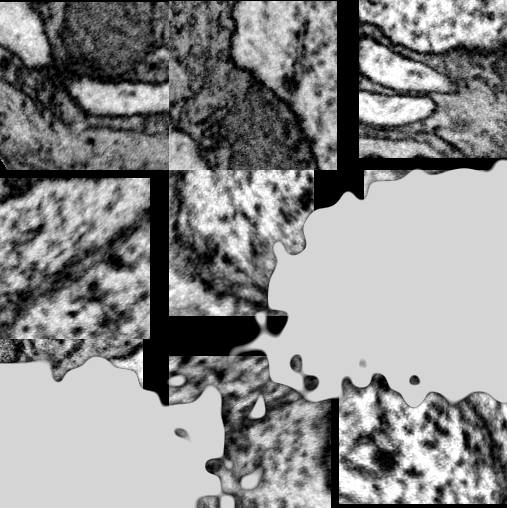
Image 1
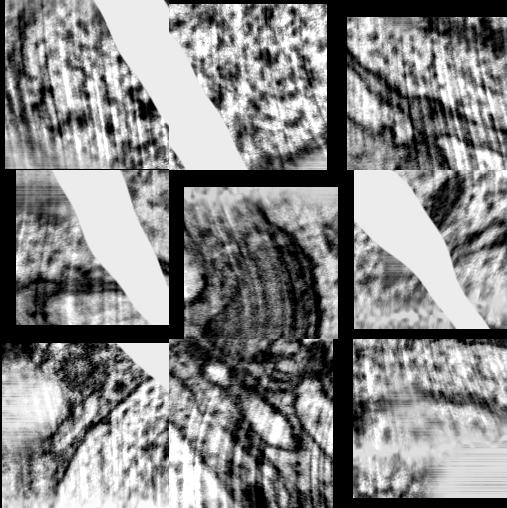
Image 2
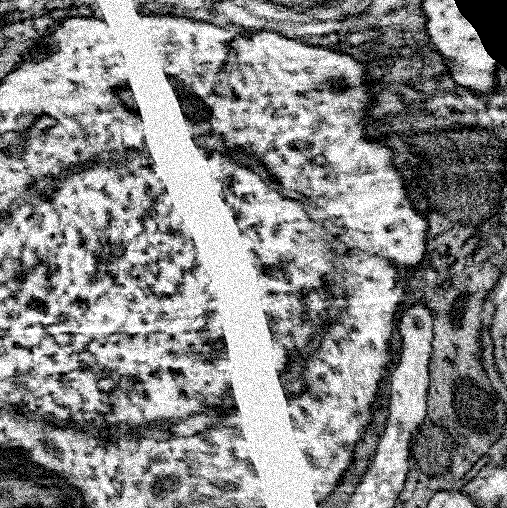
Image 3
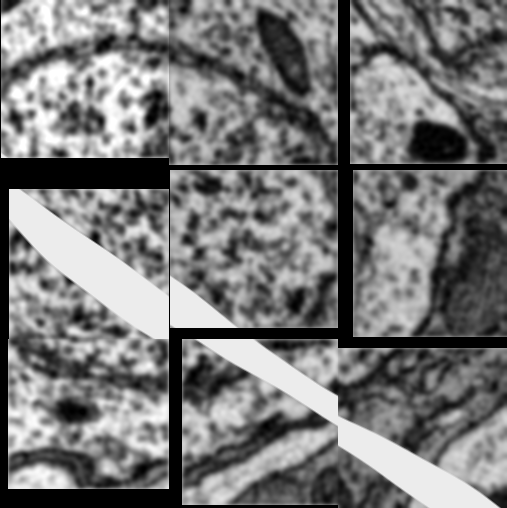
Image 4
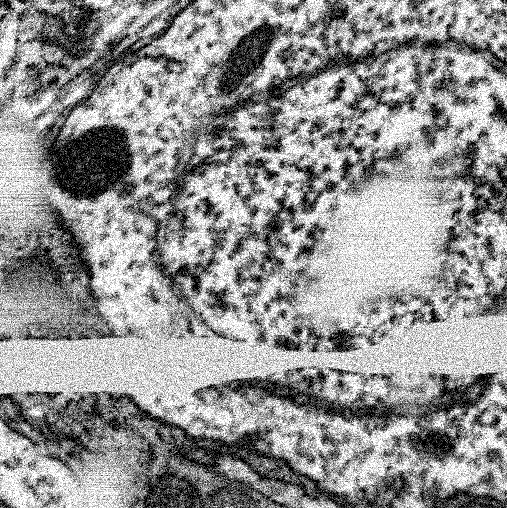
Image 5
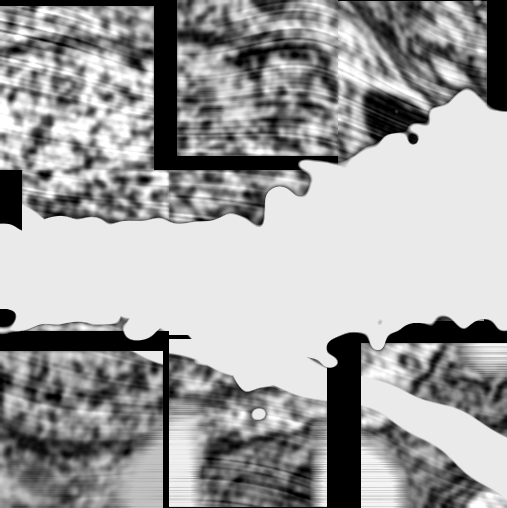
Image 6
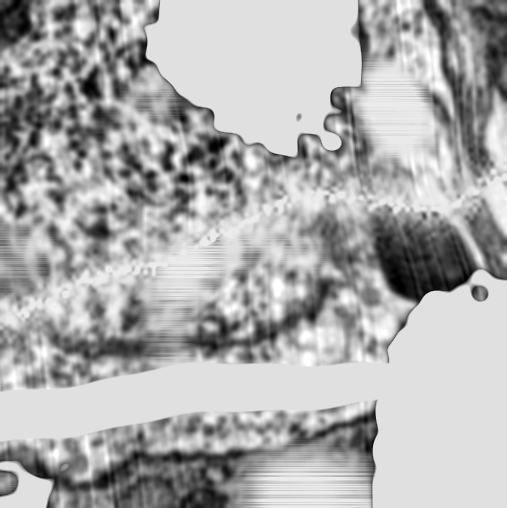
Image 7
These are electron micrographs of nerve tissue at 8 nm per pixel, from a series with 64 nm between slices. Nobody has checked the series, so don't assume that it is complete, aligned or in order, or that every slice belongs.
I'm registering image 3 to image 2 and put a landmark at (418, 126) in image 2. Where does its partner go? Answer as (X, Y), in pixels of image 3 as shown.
(392, 410)

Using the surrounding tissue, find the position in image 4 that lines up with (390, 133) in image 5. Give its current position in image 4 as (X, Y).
(122, 131)

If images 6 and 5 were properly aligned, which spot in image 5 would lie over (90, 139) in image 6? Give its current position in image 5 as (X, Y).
(397, 135)

